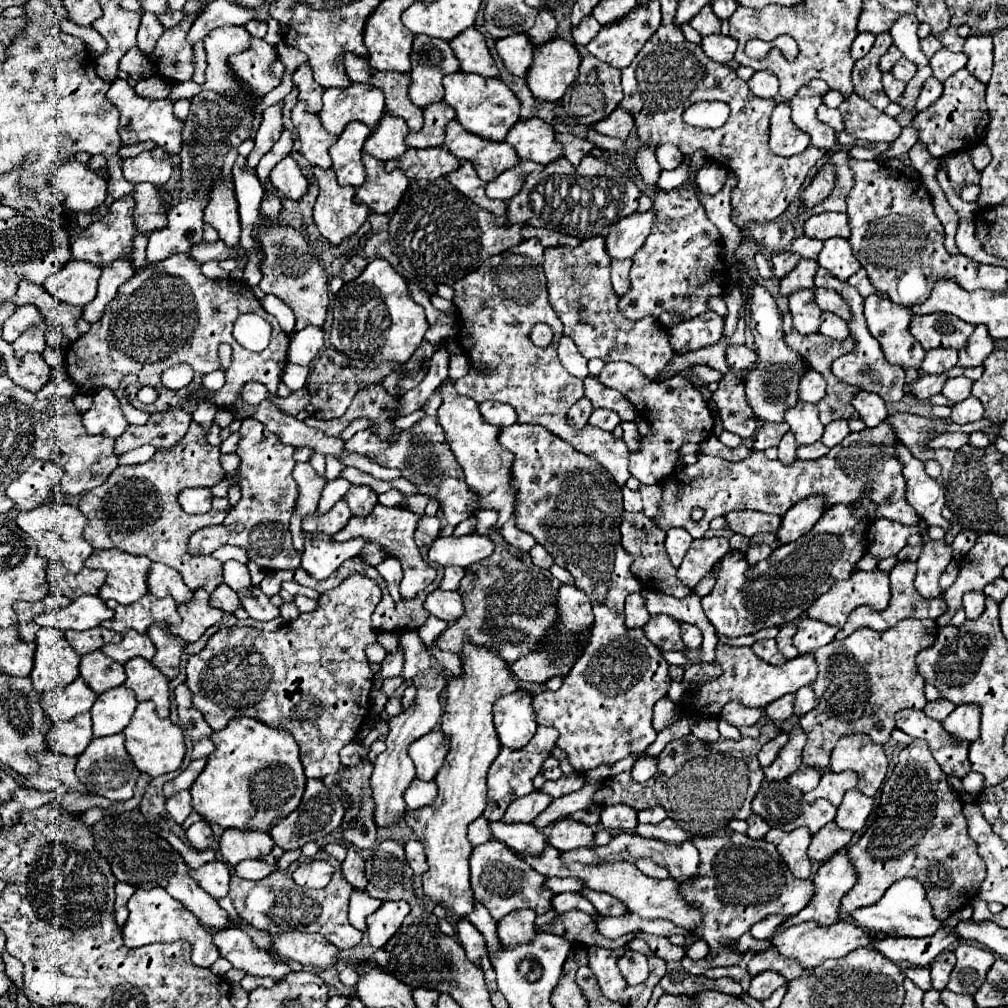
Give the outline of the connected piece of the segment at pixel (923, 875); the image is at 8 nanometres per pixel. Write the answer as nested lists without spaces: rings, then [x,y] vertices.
[[[914,740],[900,752],[900,762],[894,768],[892,778],[888,778],[882,786],[880,804],[874,812],[872,824],[856,844],[848,846],[846,852],[858,878],[840,902],[840,914],[844,916],[850,916],[854,910],[878,902],[892,882],[910,876],[922,882],[938,920],[946,920],[950,918],[950,914],[968,906],[976,898],[986,876],[986,866],[976,852],[974,840],[966,832],[966,822],[962,818],[962,798],[954,794],[954,790],[950,790],[950,786],[946,784],[946,774],[940,770],[938,762],[934,762],[926,742],[922,740]]]

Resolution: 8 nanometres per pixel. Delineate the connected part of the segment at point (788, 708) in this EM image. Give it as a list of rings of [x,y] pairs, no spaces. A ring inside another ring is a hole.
[[[786,694],[774,702],[770,702],[766,708],[764,708],[766,716],[776,722],[776,724],[782,724],[784,720],[788,720],[792,714],[794,714],[794,694]]]

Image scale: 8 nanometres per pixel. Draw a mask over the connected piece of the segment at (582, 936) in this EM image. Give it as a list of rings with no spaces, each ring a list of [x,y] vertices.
[[[570,912],[570,914],[564,914],[562,918],[556,916],[550,924],[544,926],[544,932],[554,932],[560,936],[564,932],[564,936],[568,940],[576,940],[586,946],[604,946],[604,948],[612,948],[612,950],[624,946],[626,942],[630,942],[634,938],[634,934],[630,934],[630,936],[620,936],[618,940],[608,940],[608,938],[604,940],[594,932],[594,922],[590,920],[590,916],[586,916],[582,912]]]

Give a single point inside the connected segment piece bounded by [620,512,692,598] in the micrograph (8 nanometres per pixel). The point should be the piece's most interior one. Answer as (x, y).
(642, 539)

